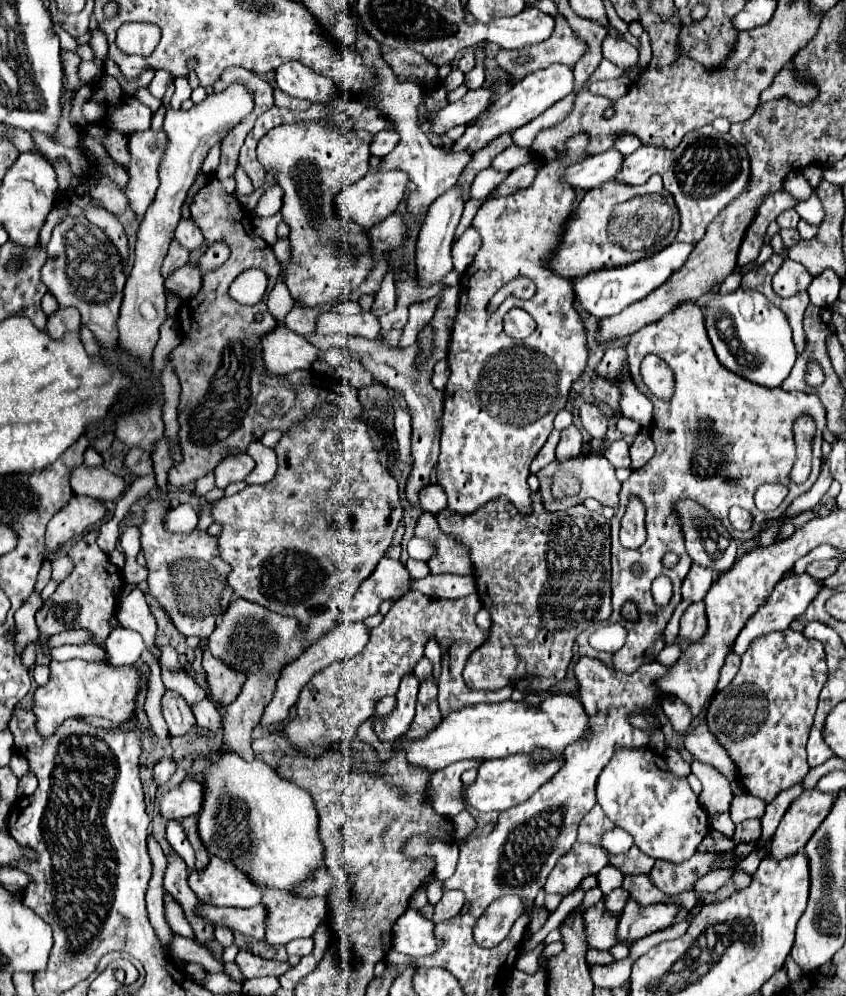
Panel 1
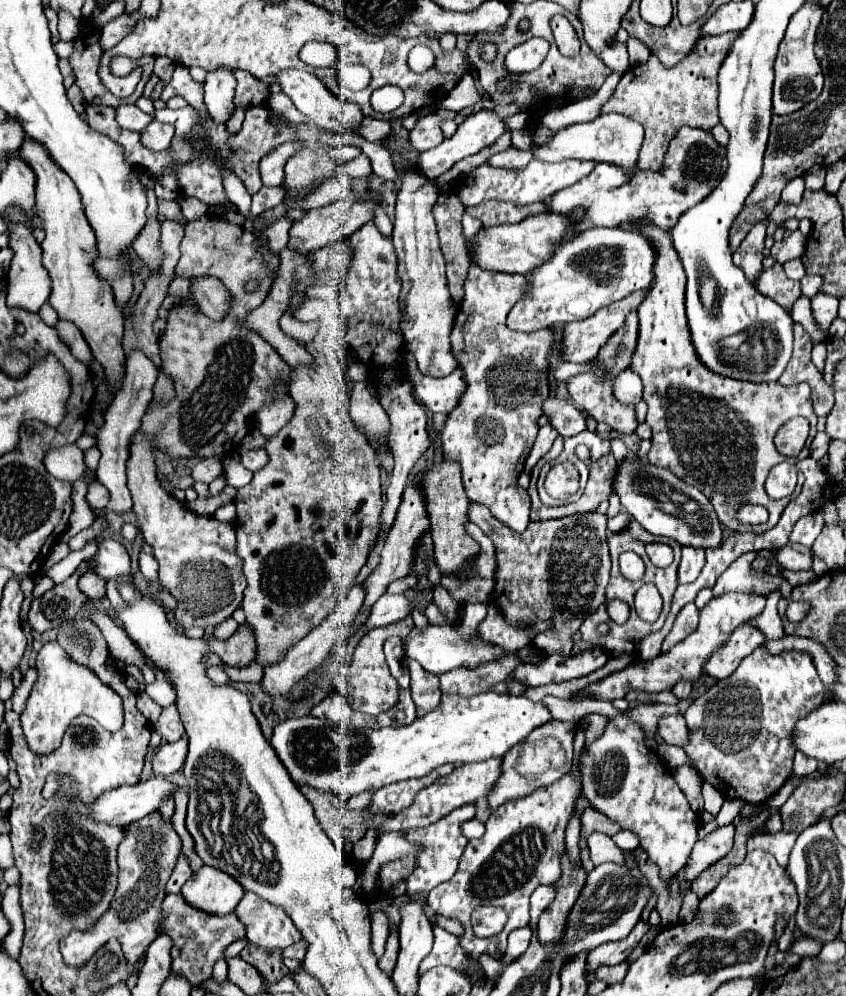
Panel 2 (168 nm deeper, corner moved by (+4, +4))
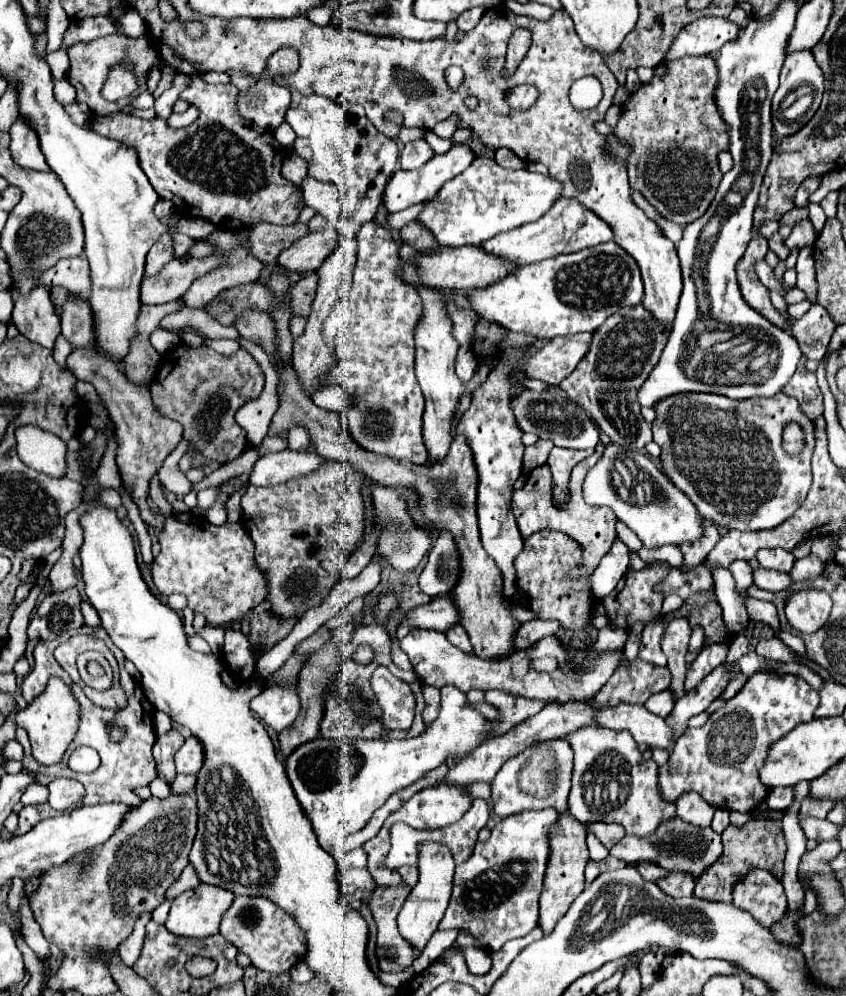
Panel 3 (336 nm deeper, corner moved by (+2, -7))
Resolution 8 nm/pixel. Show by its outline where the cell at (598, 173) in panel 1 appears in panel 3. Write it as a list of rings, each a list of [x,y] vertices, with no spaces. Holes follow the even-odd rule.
[[[479,157],[465,173],[441,187],[435,199],[427,203],[419,221],[425,223],[441,245],[481,245],[485,239],[537,221],[561,197],[563,183],[549,175],[527,169],[505,169],[495,159]]]

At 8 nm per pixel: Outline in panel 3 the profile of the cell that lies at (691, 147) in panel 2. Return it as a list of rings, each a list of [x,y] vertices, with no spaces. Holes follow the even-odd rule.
[[[561,197],[539,221],[521,225],[505,233],[497,233],[495,237],[483,243],[483,249],[499,257],[505,257],[517,265],[529,265],[529,263],[537,263],[549,257],[563,255],[563,253],[575,253],[585,247],[595,247],[611,239],[613,239],[613,229],[599,215],[591,213],[587,207],[583,207],[575,199]]]

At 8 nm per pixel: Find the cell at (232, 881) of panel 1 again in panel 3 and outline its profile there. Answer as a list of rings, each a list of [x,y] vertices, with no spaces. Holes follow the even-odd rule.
[[[201,883],[197,889],[185,891],[181,895],[177,895],[173,899],[169,917],[165,921],[165,927],[181,937],[195,937],[195,939],[203,939],[203,937],[211,937],[219,931],[221,925],[221,917],[223,913],[229,909],[229,905],[233,903],[235,895],[229,893],[227,889],[217,889],[215,885],[205,885]]]

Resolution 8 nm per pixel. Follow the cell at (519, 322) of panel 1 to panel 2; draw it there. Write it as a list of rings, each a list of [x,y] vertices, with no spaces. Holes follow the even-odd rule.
[[[595,228],[587,230],[571,240],[561,242],[551,258],[547,262],[539,264],[535,270],[527,272],[527,284],[529,290],[523,294],[523,298],[511,308],[507,316],[507,326],[517,332],[535,332],[541,328],[551,328],[553,324],[567,324],[573,320],[585,320],[593,316],[599,308],[609,306],[617,300],[623,300],[627,294],[633,294],[635,290],[643,290],[651,284],[653,276],[653,260],[655,252],[649,240],[643,234],[637,234],[633,230],[623,228]]]

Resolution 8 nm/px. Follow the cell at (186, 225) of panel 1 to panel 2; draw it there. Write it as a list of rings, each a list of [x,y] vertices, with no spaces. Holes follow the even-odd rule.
[[[159,198],[159,214],[165,218],[173,218],[173,220],[181,220],[181,210],[173,200],[163,200]]]

